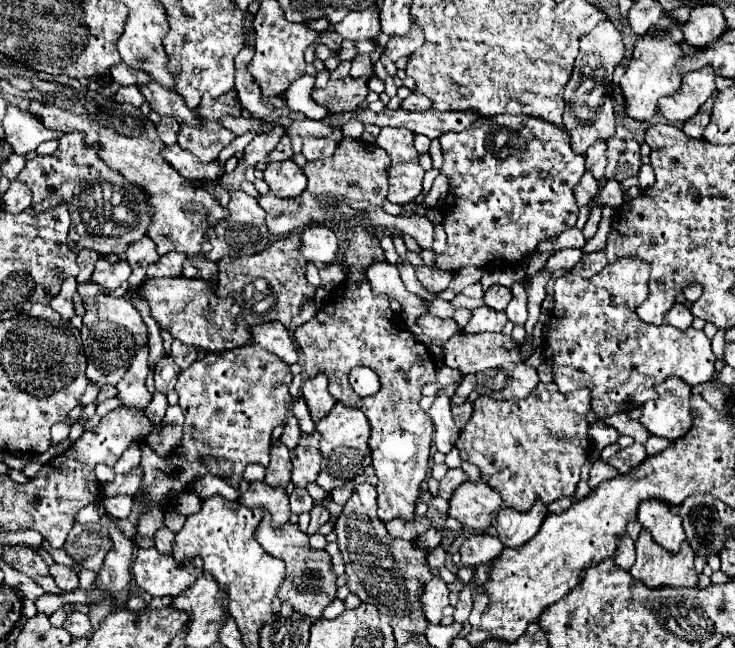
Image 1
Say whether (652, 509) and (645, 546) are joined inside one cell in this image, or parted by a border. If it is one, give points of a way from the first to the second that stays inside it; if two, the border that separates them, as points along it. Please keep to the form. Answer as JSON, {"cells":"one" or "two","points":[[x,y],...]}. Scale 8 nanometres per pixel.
{"cells":"two","points":[[643,529],[650,532],[652,538],[660,546],[673,553],[678,552],[685,539]]}

